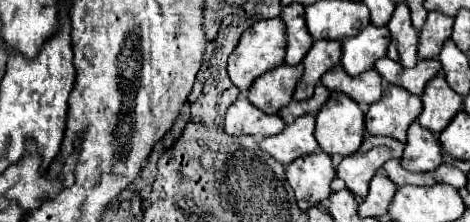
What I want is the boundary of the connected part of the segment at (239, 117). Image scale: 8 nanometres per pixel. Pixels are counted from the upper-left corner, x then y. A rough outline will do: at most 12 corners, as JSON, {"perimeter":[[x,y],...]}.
{"perimeter":[[240,96],[226,112],[224,132],[274,136],[278,114],[262,114]]}

